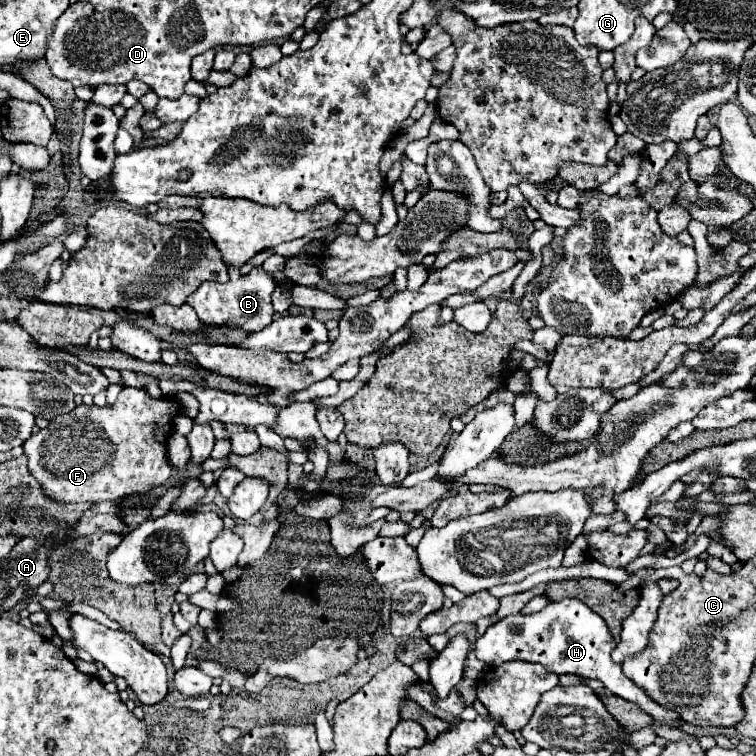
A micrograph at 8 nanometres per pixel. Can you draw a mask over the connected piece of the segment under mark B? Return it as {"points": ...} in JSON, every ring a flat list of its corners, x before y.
{"points":[[254,267,250,275,240,277,238,281,228,281,222,285,206,283,200,285,190,297,188,305,198,313,200,321,204,325,226,325,226,327,238,327,244,329,246,333,258,333,264,327,272,323,274,309,272,309,272,291,276,289,276,281,270,273,266,273,262,267]]}

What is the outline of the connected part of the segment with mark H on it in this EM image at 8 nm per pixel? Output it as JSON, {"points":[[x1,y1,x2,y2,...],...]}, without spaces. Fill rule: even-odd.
{"points":[[562,599,556,603,548,603,542,611,534,615,520,615,520,613,508,615,506,619,488,627,488,631,476,641,476,655,480,661,484,661,490,667,520,659,520,661,540,663,556,675,574,673,580,677,598,679,606,685,610,693,636,703,654,721,662,721,666,725,674,725,676,721,682,721,680,713,658,705,652,697,648,697,638,685,634,685,634,681,630,681,622,673,620,665,614,665,614,661,610,659,610,653,614,647,616,643,612,641,610,631,606,629,606,623,602,621,602,617,598,617,582,601]]}

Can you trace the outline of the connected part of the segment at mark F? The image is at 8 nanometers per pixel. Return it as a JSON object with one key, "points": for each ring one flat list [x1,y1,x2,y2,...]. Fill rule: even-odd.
{"points":[[126,387,112,407,78,405,68,415,58,415,48,427,34,433,22,447,28,457,28,469,42,487,42,493,56,503,100,503,122,499,132,493,148,493,168,481,172,465,166,457,166,433,174,429,174,419,182,415,174,399,152,399,144,389]]}

